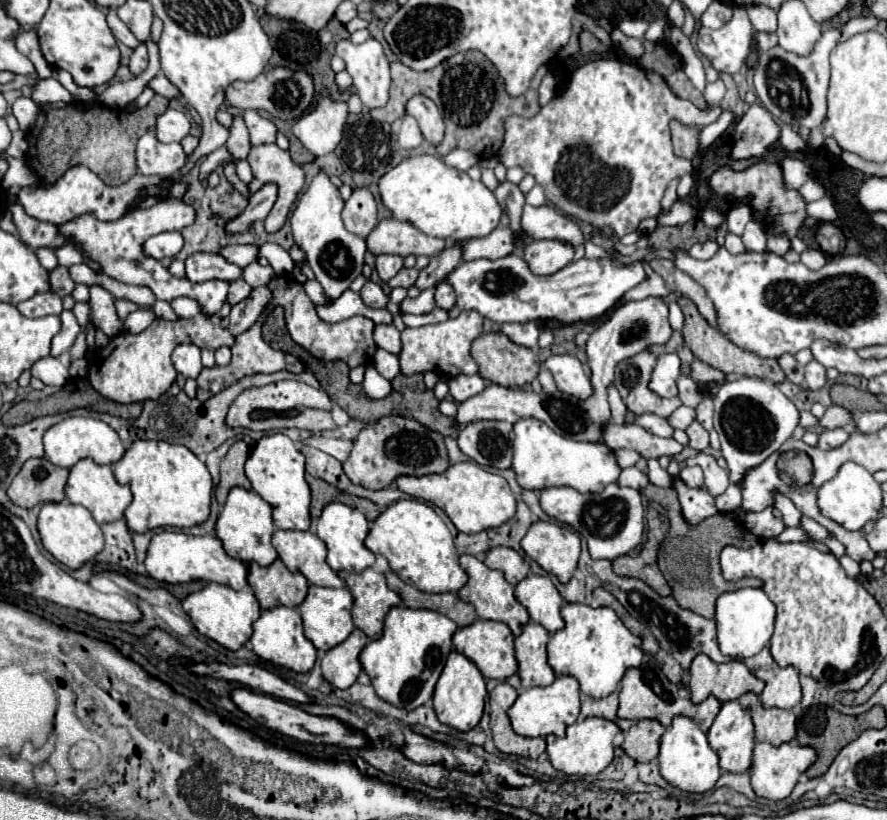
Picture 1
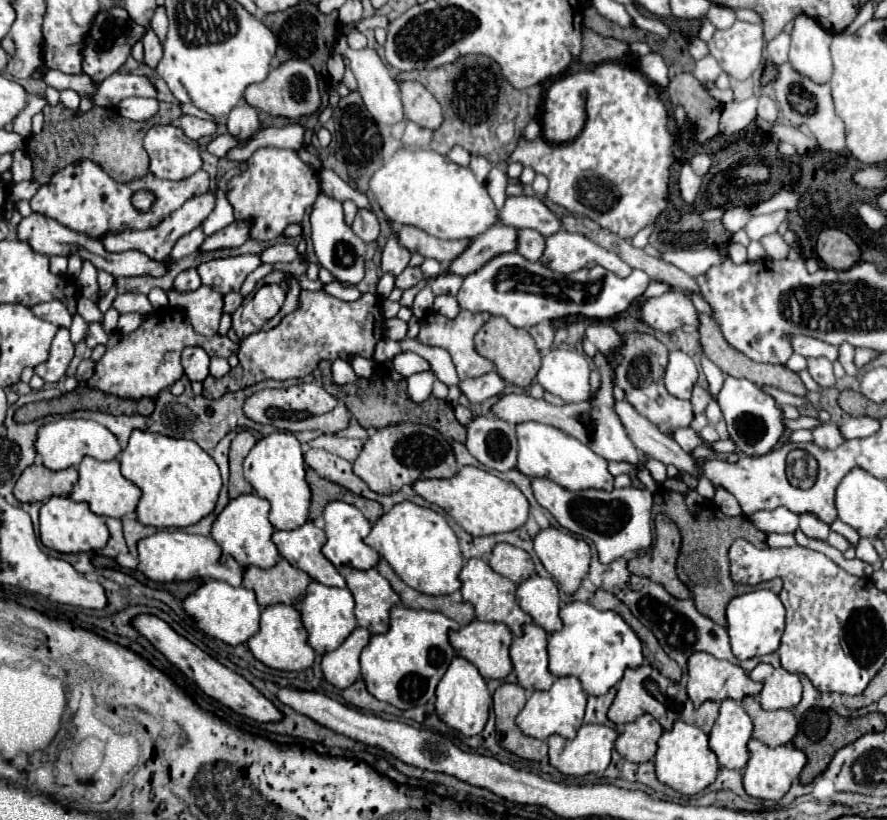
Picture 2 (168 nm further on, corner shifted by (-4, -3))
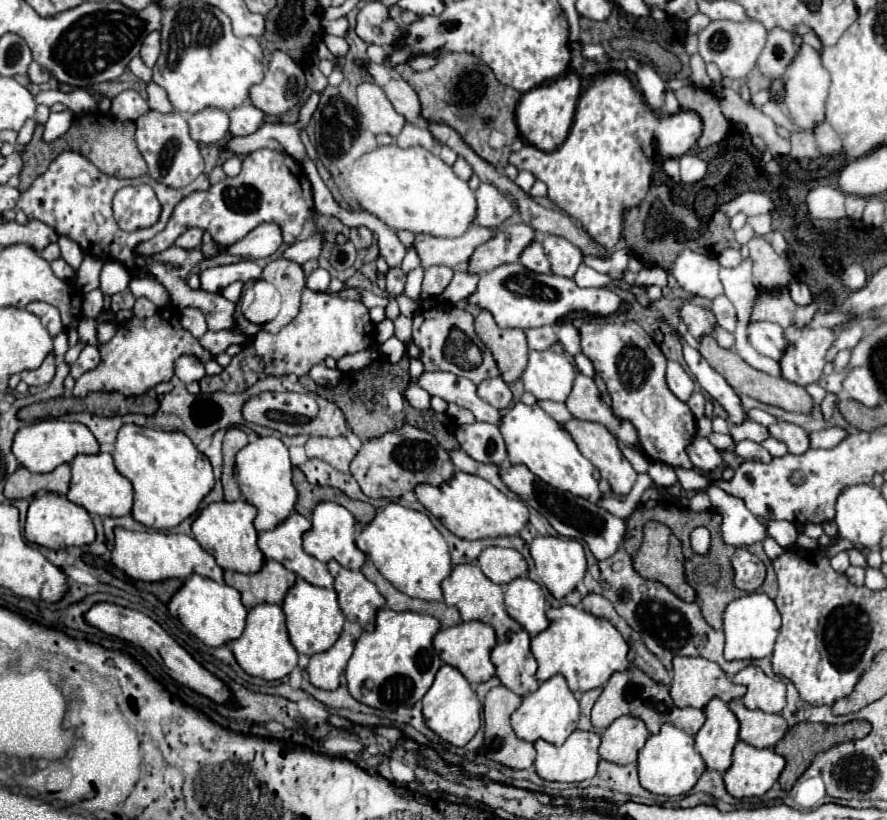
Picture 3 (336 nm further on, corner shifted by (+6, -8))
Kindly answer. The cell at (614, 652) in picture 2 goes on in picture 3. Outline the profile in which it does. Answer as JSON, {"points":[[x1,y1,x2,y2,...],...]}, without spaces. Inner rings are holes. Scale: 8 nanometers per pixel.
{"points":[[563,605,563,607,555,607,555,609,551,607,547,611,547,619,549,619,549,627,531,639,531,653,539,665,537,667,539,681,547,681,553,675,563,675,567,679,567,685,571,691,589,691,589,689,605,685,607,679,615,671,625,671,629,667,629,661,627,661,629,647,627,647,625,639,621,637,621,633,607,619,595,617,573,605]]}

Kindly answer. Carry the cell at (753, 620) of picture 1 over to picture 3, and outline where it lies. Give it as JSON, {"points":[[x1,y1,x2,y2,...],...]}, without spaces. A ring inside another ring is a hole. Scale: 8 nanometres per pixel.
{"points":[[749,593,731,601,723,615,725,621,725,659,761,659,773,653,781,629,781,615,773,599,765,593]]}

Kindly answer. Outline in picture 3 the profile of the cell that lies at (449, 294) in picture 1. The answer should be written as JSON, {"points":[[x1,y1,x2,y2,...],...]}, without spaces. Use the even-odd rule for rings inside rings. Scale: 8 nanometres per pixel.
{"points":[[429,267,425,269,425,279,423,279,423,293,437,297,445,291,449,281,453,279,453,269,451,267]]}

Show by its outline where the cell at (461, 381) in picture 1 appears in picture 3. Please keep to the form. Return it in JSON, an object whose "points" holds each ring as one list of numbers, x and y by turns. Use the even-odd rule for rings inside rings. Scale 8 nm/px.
{"points":[[499,377,497,379,485,379,483,383,479,383,477,385,477,395,485,403,489,403,489,405,493,405,497,409,509,407,509,403,513,399,513,393,511,393,509,385,503,379,499,379]]}

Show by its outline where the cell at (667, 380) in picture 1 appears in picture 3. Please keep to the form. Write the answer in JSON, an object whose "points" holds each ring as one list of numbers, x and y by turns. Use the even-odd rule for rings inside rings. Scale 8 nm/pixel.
{"points":[[669,361,669,365,667,365,667,385,673,391,673,395,681,401,687,401,693,393,691,377,677,361]]}

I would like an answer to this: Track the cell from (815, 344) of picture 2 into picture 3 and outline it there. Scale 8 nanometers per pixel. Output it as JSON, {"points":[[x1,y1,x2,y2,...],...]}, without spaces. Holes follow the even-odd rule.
{"points":[[753,321,747,327,749,333,749,343,765,357,779,359,781,353,787,347,787,341,783,337,781,325,769,323,769,321]]}

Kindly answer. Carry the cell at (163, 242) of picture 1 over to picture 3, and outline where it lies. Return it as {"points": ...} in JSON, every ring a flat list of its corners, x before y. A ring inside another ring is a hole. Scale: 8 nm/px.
{"points":[[191,227,187,233,183,233,177,241,175,241,175,245,177,247,183,247,183,249,199,249,201,247,201,241,203,241,203,229,199,229,199,227]]}

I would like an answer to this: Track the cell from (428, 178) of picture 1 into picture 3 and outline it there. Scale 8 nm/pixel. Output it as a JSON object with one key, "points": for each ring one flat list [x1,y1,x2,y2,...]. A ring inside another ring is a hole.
{"points":[[395,143,381,145,353,163,347,185,363,211,379,217,391,229,409,229,435,237,459,237,475,219,475,193,449,165,423,147,401,149]]}

